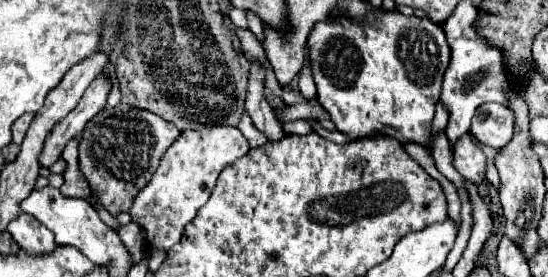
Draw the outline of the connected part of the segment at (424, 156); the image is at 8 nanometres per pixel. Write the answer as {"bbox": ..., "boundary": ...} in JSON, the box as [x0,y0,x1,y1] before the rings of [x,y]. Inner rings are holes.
{"bbox":[404,144,442,180],"boundary":[[[404,144],[404,148],[408,150],[408,154],[412,154],[416,160],[418,160],[418,164],[424,168],[424,170],[428,170],[428,174],[434,178],[434,180],[440,180],[442,178],[442,174],[436,170],[436,166],[434,166],[434,160],[430,158],[430,152],[426,150],[426,148],[422,148],[422,146],[416,146],[416,144]]]}

